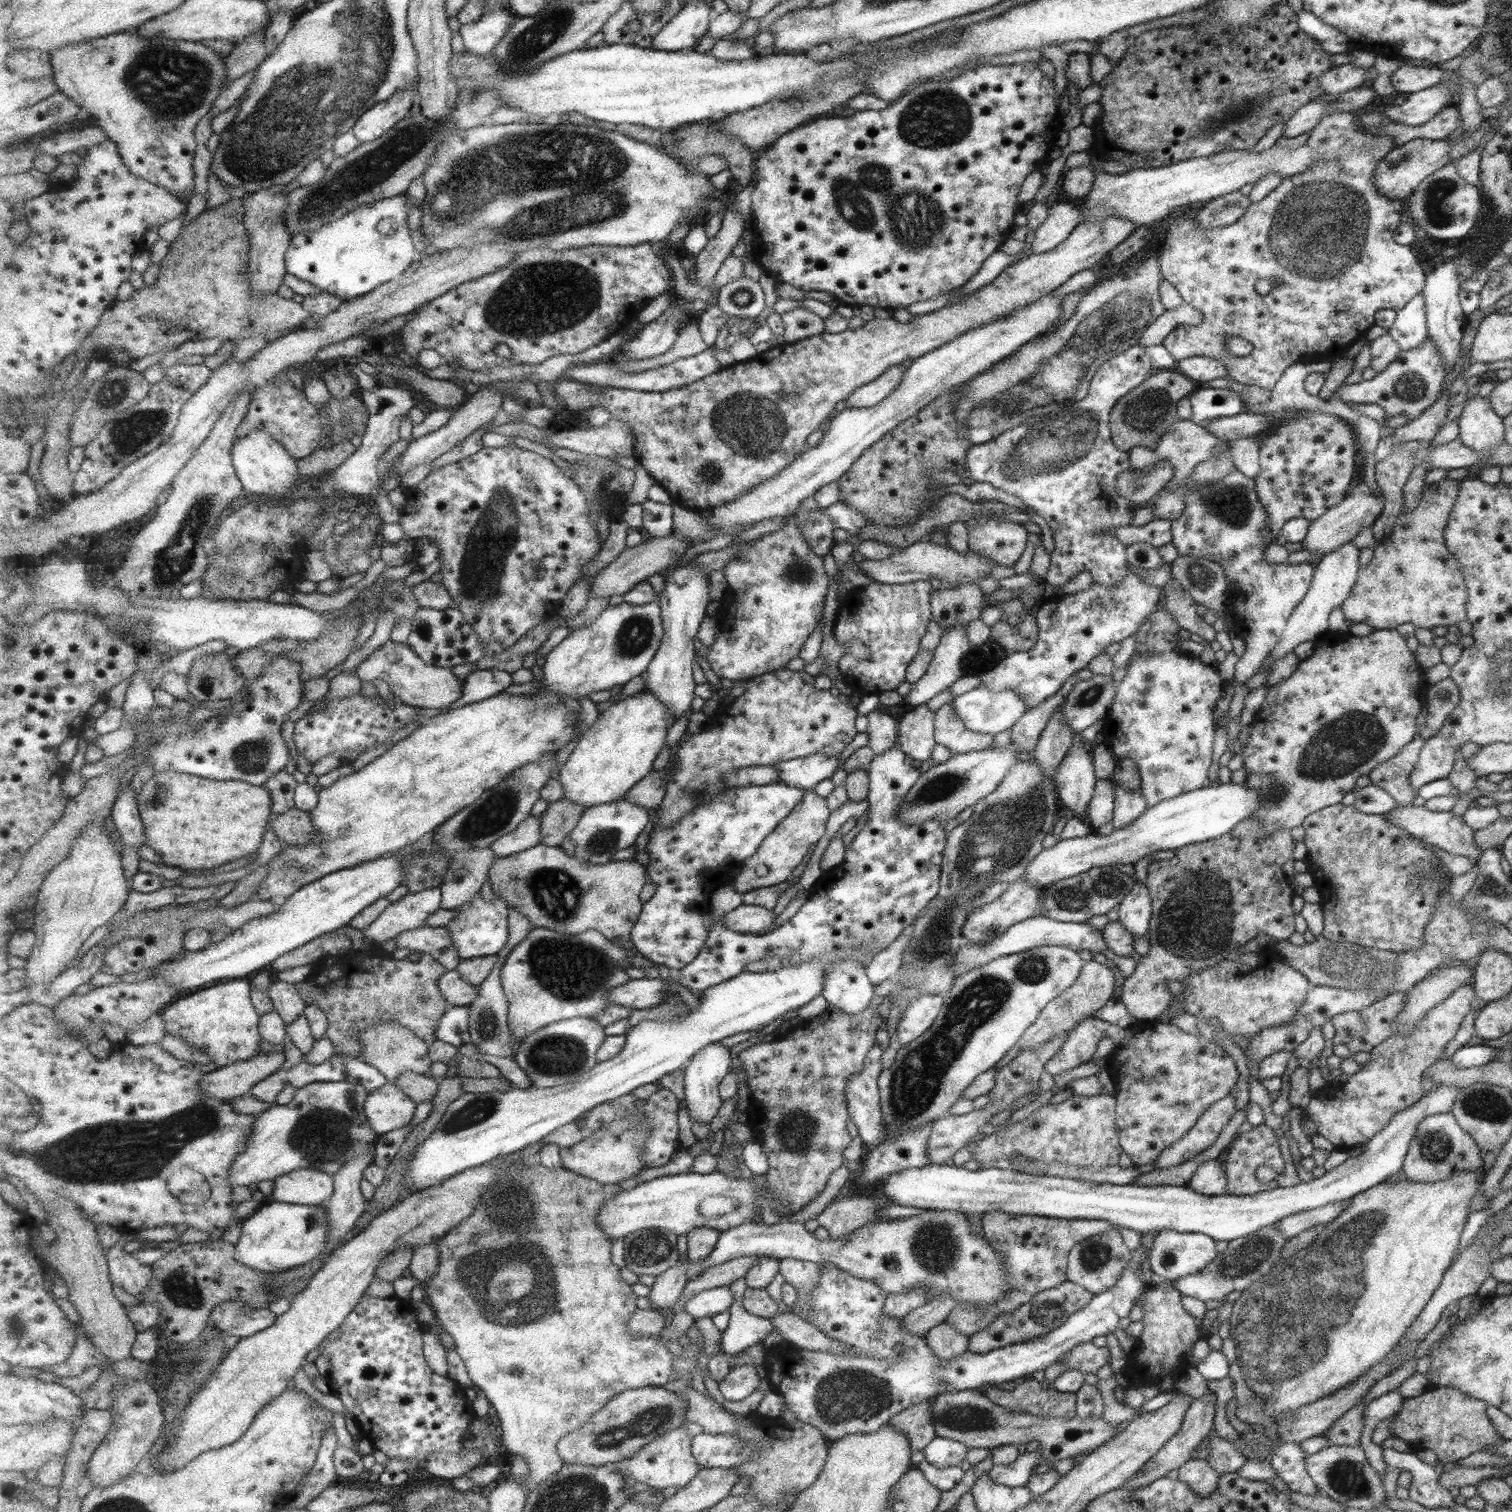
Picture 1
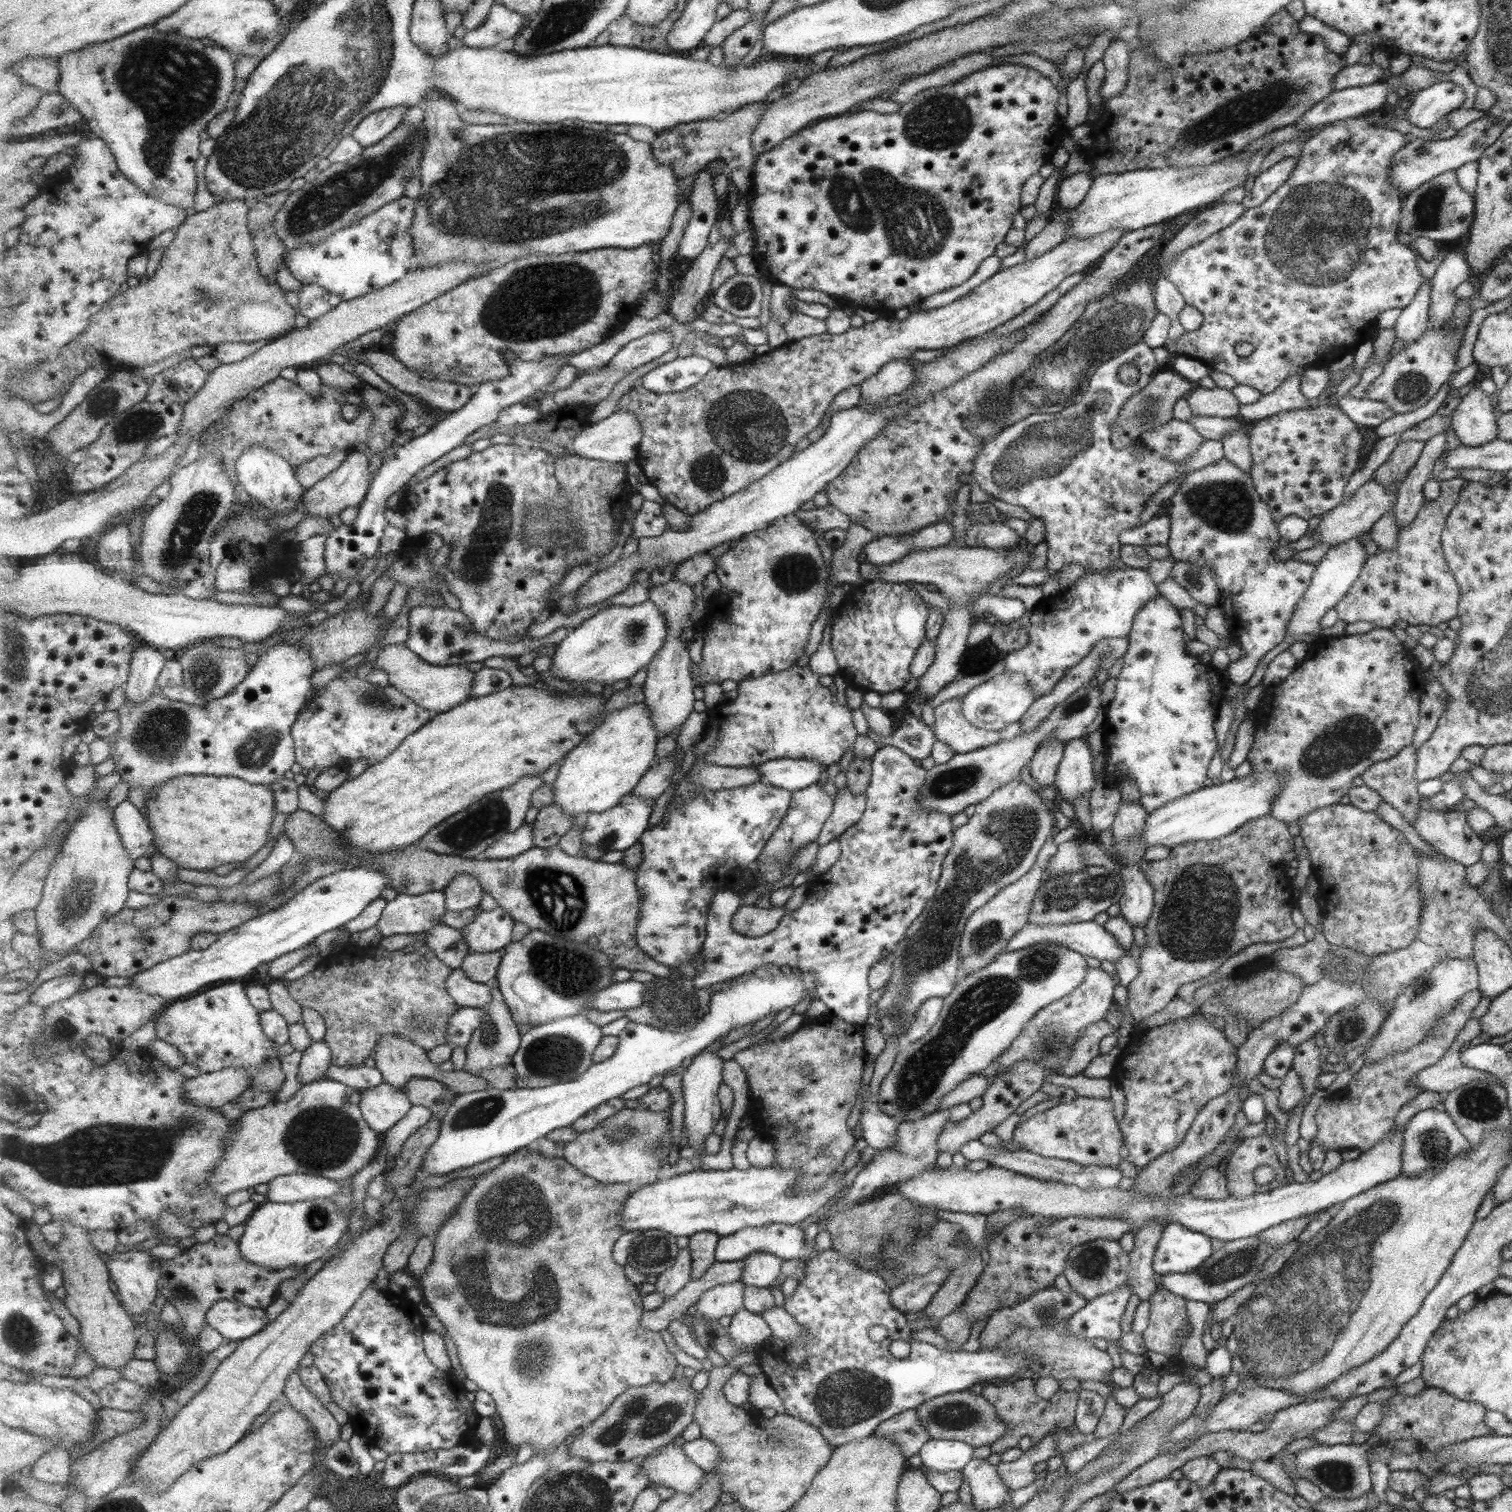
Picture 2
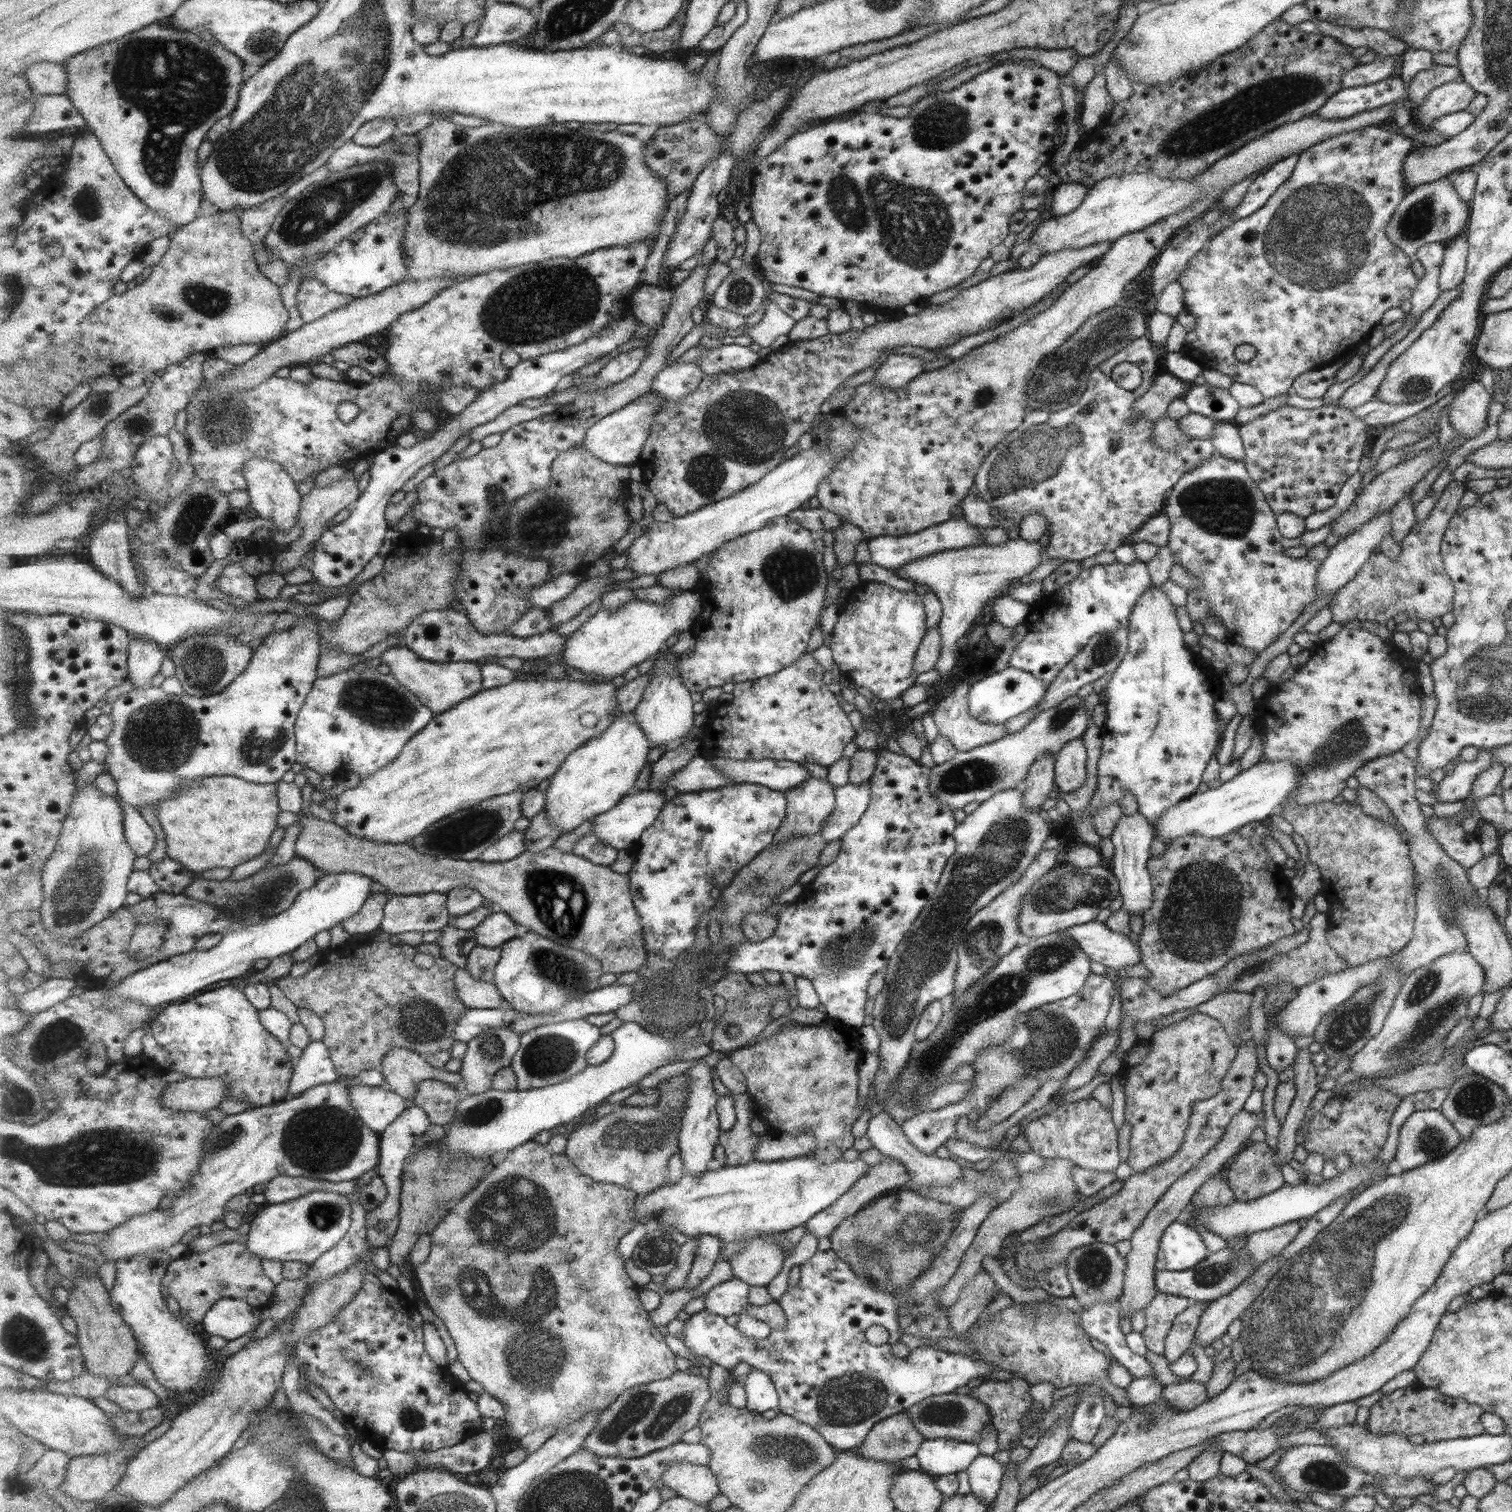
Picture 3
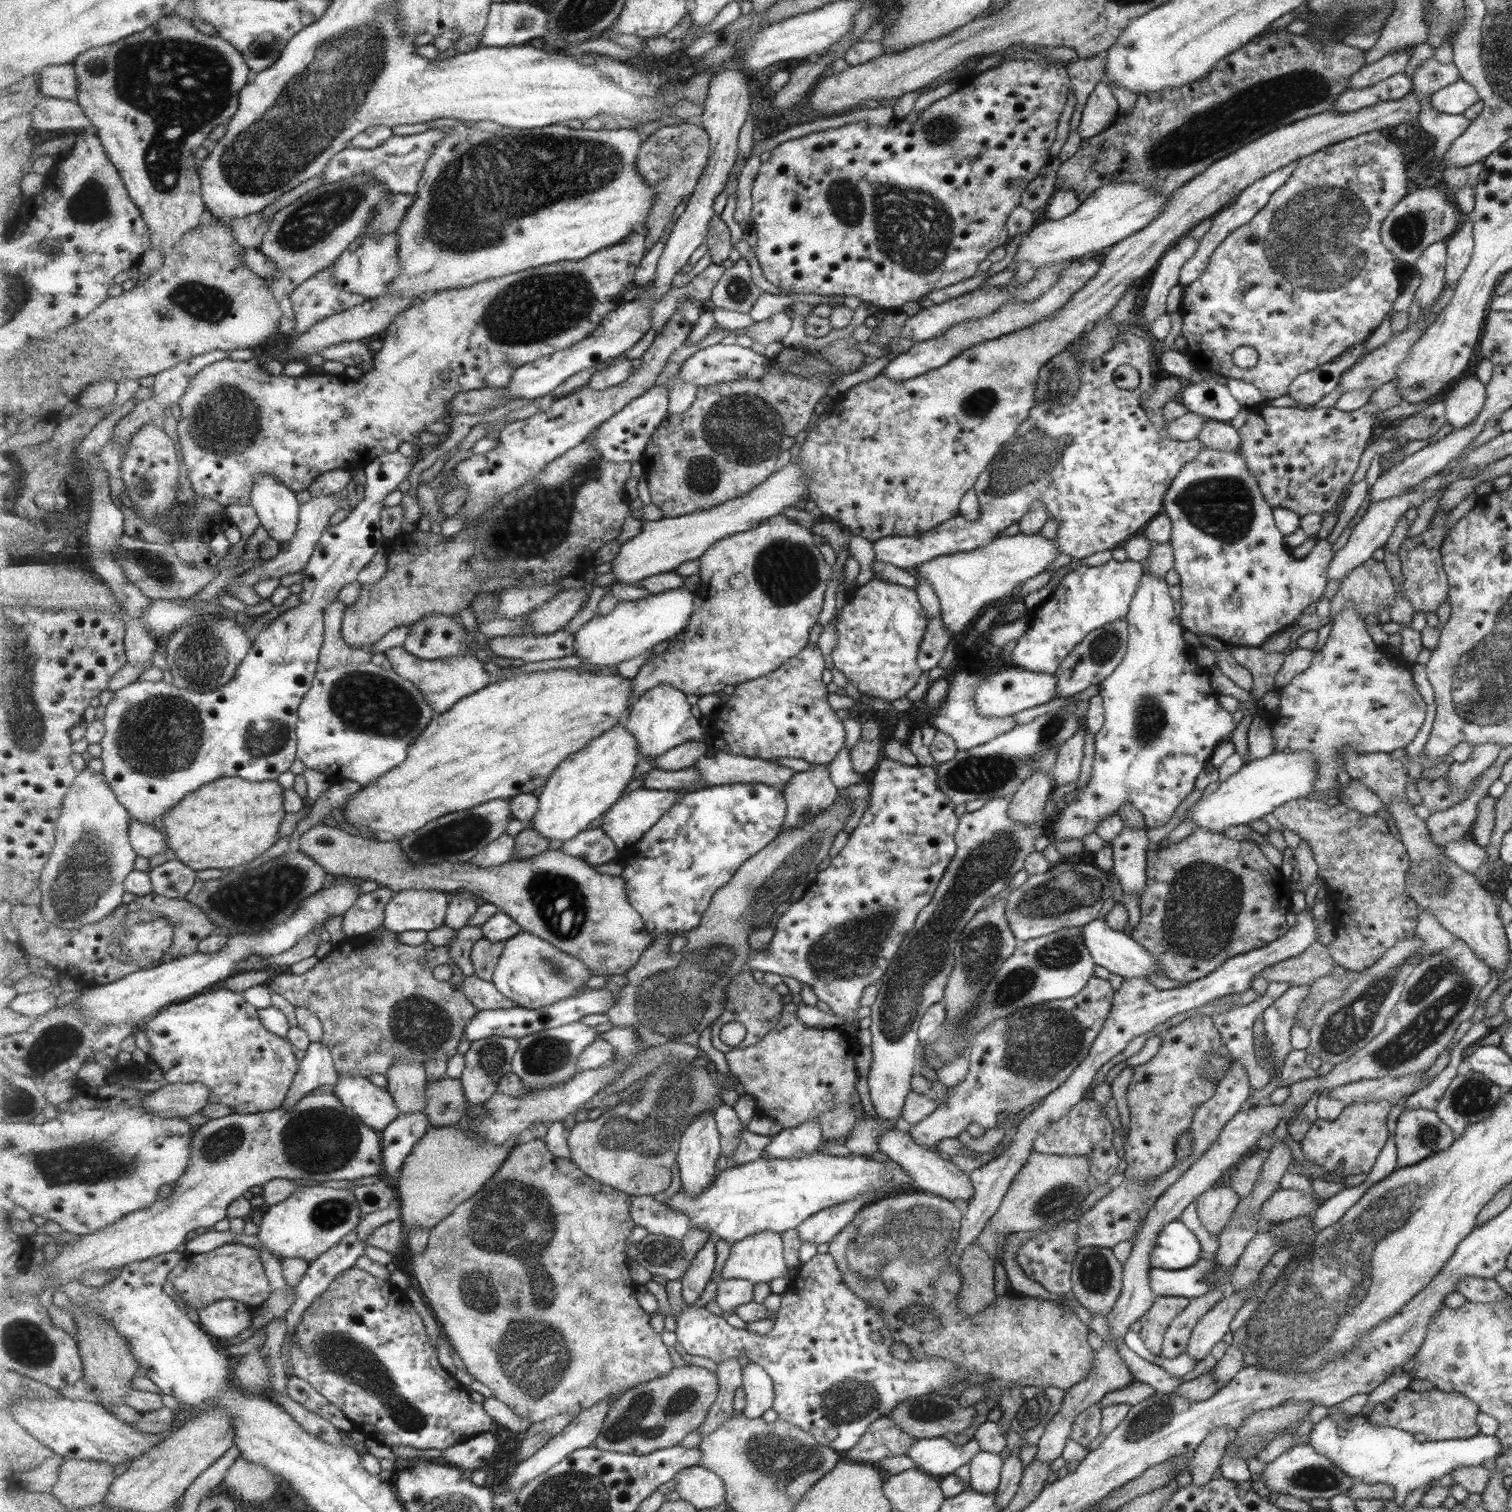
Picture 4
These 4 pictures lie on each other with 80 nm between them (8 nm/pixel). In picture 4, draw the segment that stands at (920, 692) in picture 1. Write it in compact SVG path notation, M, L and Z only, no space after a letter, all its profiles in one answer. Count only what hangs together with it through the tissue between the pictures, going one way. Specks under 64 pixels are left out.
M1017 533L1013 536L1003 535L983 546L969 552L946 554L933 558L932 561L917 565L909 570L917 574L919 580L925 580L933 588L940 603L940 618L953 636L959 634L965 626L974 623L979 610L989 606L989 602L1009 597L1011 592L1021 587L1029 578L1047 571L1058 555L1057 545L1053 539L1047 539L1039 533Z

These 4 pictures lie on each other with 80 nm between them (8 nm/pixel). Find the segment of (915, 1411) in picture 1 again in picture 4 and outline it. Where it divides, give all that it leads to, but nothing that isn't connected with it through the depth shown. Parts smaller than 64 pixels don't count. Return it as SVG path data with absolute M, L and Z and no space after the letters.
M883 1416L875 1419L860 1440L840 1455L851 1462L879 1462L883 1458L907 1453L916 1440L912 1435L905 1434L892 1419Z

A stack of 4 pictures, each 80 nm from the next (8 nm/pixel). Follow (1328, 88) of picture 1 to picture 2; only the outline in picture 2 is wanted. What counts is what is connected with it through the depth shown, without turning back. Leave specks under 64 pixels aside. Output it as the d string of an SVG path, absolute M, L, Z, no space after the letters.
M1375 63L1345 65L1343 69L1333 78L1333 90L1343 90L1347 88L1360 87L1373 84L1383 80L1386 74L1384 68L1378 67Z

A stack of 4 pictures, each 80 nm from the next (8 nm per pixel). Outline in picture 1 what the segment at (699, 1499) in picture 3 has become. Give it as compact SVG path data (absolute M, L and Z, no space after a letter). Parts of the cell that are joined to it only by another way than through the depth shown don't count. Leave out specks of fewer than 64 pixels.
M684 1422L684 1426L678 1428L677 1430L672 1430L667 1434L663 1435L661 1438L654 1440L651 1444L645 1446L643 1450L640 1450L636 1456L633 1458L628 1458L622 1462L613 1464L618 1471L621 1471L626 1477L629 1476L629 1480L635 1482L642 1482L648 1484L654 1489L658 1488L671 1488L675 1487L677 1490L680 1488L685 1488L687 1484L694 1481L694 1478L699 1474L699 1465L695 1460L695 1457L691 1452L692 1438L689 1437L687 1433L687 1425L689 1422Z

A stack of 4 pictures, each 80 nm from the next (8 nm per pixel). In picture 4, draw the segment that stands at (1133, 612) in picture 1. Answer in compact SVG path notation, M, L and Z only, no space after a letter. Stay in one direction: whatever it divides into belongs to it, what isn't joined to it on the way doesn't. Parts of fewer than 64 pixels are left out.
M1110 559L1094 567L1080 564L1071 569L1063 575L1052 593L1030 612L1027 630L1019 636L1017 644L1013 646L1011 652L1012 666L1019 666L1019 668L1033 673L1055 674L1061 662L1077 645L1080 645L1093 629L1100 629L1109 622L1117 622L1119 618L1125 619L1129 605L1143 577L1143 565L1129 559L1125 559L1123 562Z

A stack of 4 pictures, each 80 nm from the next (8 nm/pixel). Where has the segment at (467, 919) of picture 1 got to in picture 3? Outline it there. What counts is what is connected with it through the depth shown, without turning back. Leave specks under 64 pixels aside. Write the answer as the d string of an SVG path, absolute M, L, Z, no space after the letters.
M502 910L489 915L483 924L473 929L479 945L497 948L506 942L512 941L517 936L517 923Z

